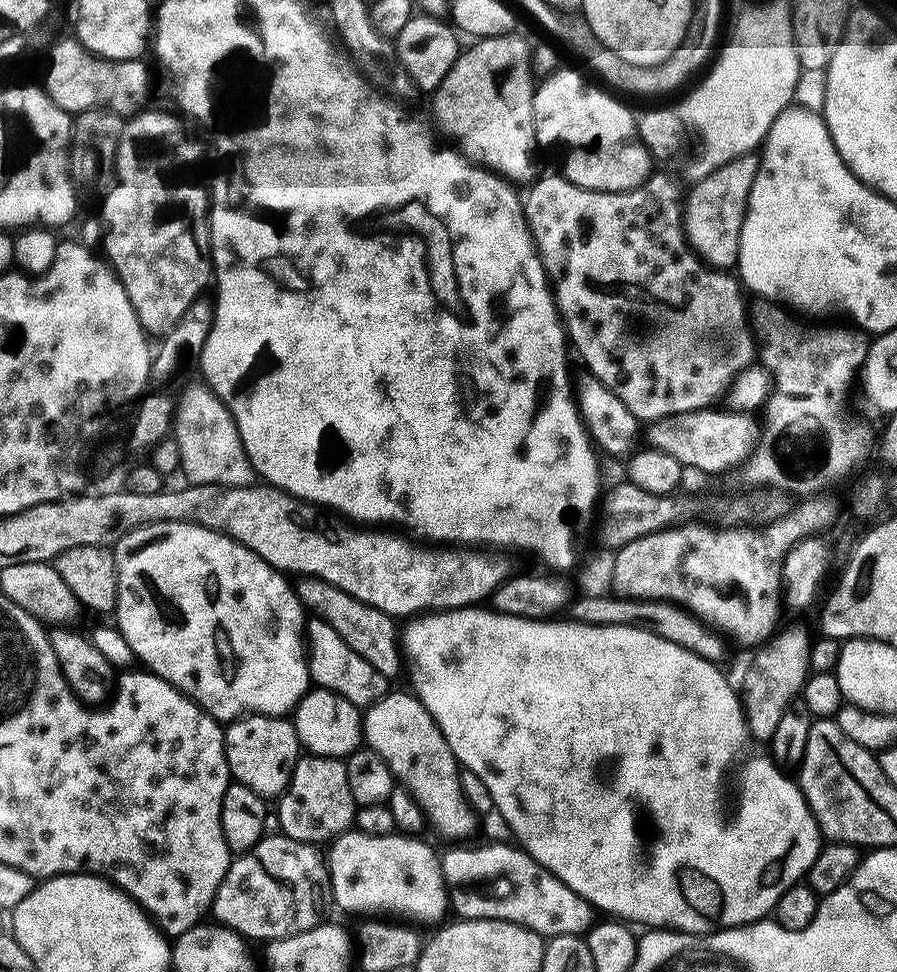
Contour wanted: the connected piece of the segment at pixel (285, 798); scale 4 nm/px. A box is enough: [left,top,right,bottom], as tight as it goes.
[274,755,358,845]

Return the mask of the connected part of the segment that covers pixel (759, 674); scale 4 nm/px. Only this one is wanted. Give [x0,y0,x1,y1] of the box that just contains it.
[742,628,812,742]

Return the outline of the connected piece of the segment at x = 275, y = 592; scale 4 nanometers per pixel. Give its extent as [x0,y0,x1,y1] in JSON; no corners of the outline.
[114,522,310,722]

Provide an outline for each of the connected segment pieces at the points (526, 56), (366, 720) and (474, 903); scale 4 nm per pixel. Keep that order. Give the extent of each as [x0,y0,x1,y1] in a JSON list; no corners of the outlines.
[[431,35,538,182],[362,690,477,836],[440,843,594,938]]

